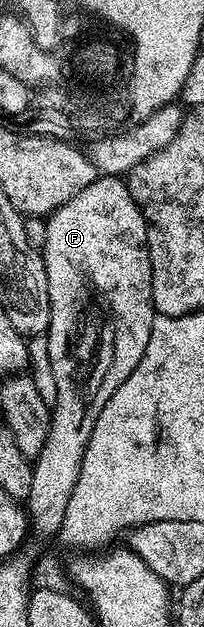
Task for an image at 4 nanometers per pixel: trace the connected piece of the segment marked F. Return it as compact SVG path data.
M107 175L97 176L90 187L82 187L74 199L62 203L46 221L46 239L42 246L42 256L46 267L46 279L48 280L48 294L50 295L50 323L46 334L49 343L50 367L53 368L54 381L57 383L57 399L52 409L52 426L50 435L42 447L42 451L31 462L32 478L30 479L30 495L26 502L26 516L33 534L40 537L52 537L61 532L66 519L66 507L70 507L70 495L74 495L74 483L78 483L78 475L82 467L82 459L86 455L86 447L90 443L90 435L94 431L94 423L98 423L98 415L102 415L102 407L110 403L110 395L122 387L124 380L133 373L146 351L146 343L150 343L150 331L152 320L158 316L152 307L152 260L148 254L148 225L144 222L142 211L136 205L136 201L130 195L128 186L123 176L110 177Z

